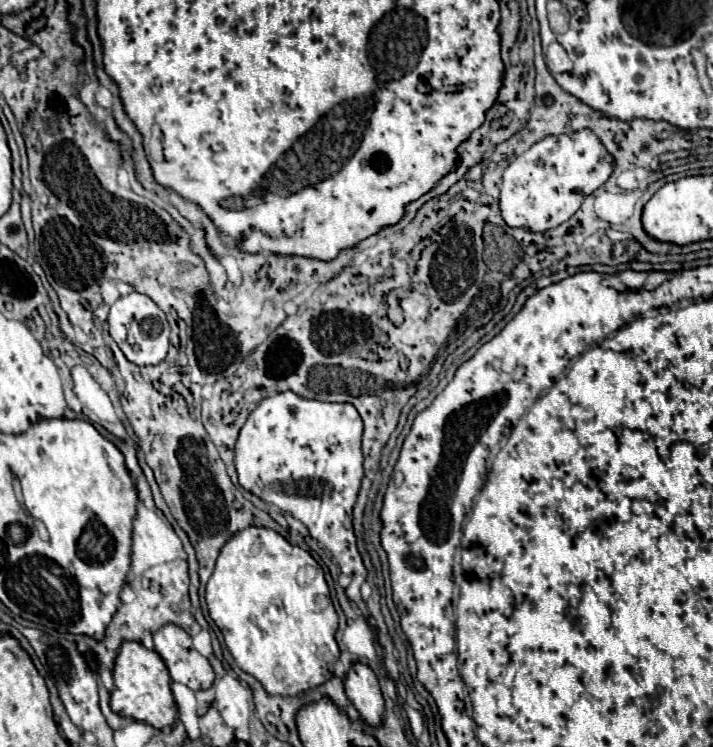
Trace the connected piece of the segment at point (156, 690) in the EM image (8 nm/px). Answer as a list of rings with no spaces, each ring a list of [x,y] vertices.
[[[141,642],[121,644],[113,666],[113,692],[109,702],[113,712],[147,722],[159,730],[173,724],[173,720],[177,718],[177,708],[171,692],[171,676],[167,672],[167,666],[155,650],[147,650]]]

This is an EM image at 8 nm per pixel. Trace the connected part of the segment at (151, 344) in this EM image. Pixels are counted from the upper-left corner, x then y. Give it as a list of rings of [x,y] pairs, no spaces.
[[[131,292],[129,296],[119,298],[109,310],[109,332],[117,346],[123,350],[127,360],[137,366],[159,364],[167,356],[169,348],[169,322],[163,310],[145,294]]]

